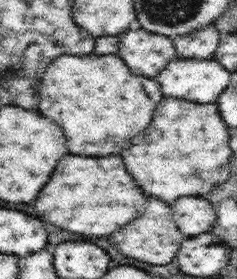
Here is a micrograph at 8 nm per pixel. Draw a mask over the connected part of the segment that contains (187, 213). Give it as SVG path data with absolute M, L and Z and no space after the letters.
M185 196L185 198L179 198L179 202L175 202L171 208L173 208L173 220L177 222L185 238L212 230L215 224L215 210L211 202L205 198Z

